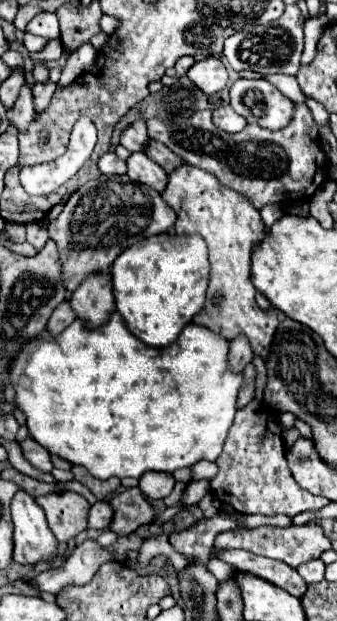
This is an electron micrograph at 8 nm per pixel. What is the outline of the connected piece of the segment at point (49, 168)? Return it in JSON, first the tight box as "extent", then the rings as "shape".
{"extent":[19,116,97,196],"shape":[[[81,116],[73,126],[67,152],[61,158],[47,164],[23,166],[19,174],[21,186],[31,196],[55,192],[63,182],[67,182],[71,176],[79,172],[79,168],[91,156],[95,142],[97,142],[95,124],[87,116]]]}

